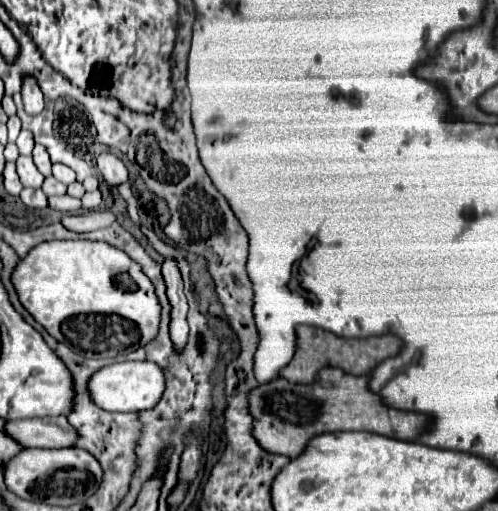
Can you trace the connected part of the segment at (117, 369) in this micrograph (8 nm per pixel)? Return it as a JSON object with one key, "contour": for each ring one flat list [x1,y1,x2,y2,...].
{"contour":[[149,360,119,362,119,364,111,364,111,366,105,366,99,372,95,372,89,380,89,390,93,394,93,402,97,402,97,406,101,406,103,410,143,412,143,410,157,406,157,402,161,400,161,396,165,392,165,374,163,374,161,366,157,366,155,362,149,362]]}

